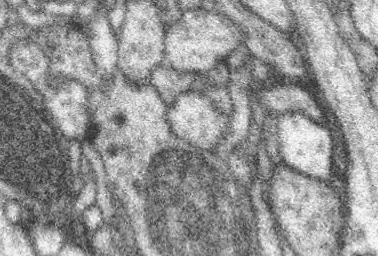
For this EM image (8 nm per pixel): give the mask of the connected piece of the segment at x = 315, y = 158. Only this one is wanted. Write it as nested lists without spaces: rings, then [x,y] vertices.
[[[285,111],[279,114],[277,140],[279,153],[290,168],[332,186],[334,138],[328,128],[302,112]]]

